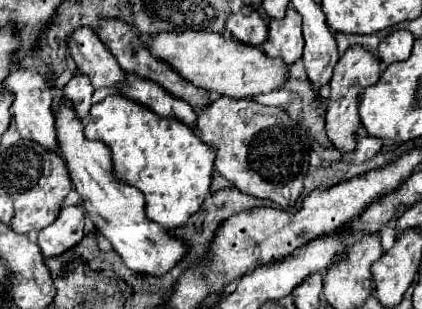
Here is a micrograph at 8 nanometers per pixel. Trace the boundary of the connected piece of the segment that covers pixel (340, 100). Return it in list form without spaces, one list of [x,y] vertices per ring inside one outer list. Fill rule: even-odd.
[[[353,46],[349,48],[337,62],[333,78],[331,78],[331,96],[329,96],[329,108],[327,108],[327,116],[325,116],[325,130],[327,136],[331,140],[331,144],[339,150],[339,152],[351,152],[355,150],[355,138],[357,132],[361,128],[361,120],[357,114],[357,106],[361,102],[363,92],[373,86],[379,76],[381,76],[383,66],[379,66],[377,58],[373,54],[369,54],[367,50],[363,50],[361,46]]]

